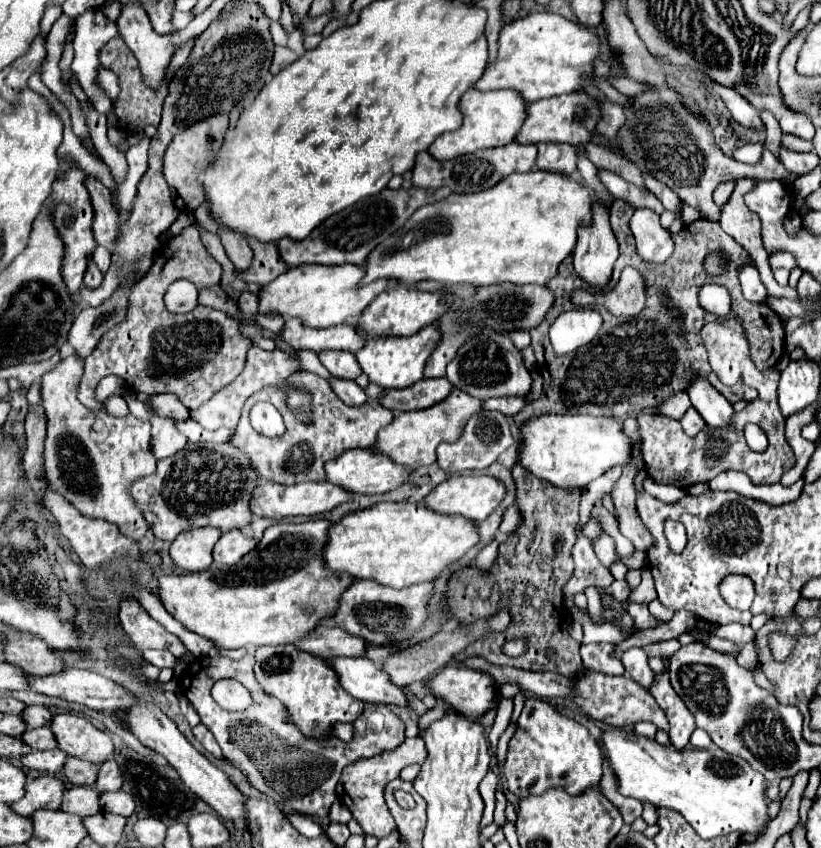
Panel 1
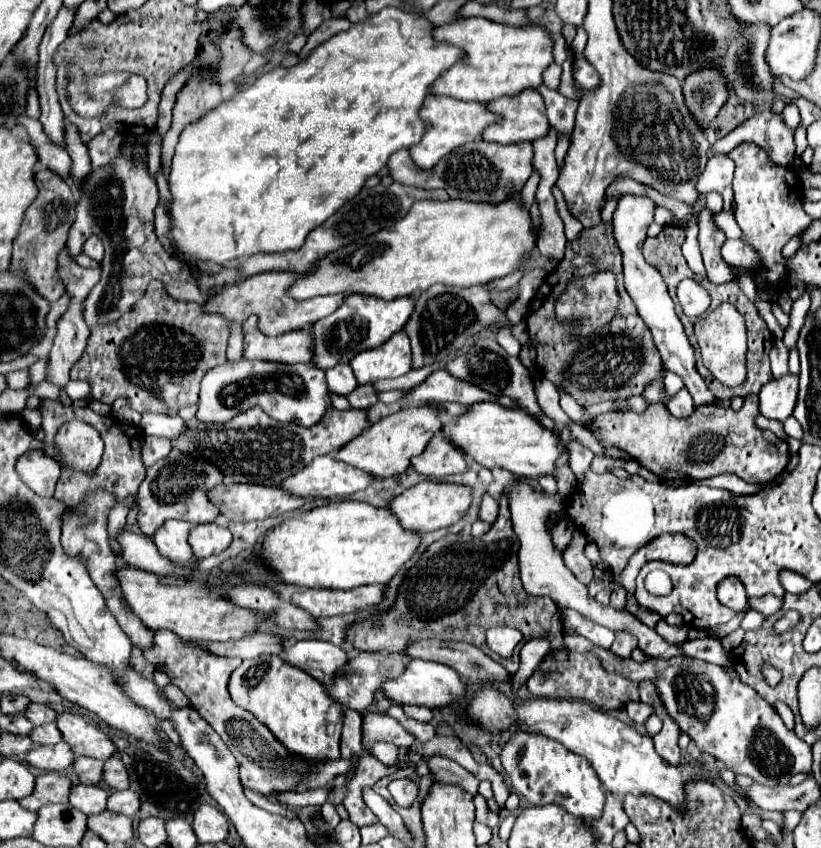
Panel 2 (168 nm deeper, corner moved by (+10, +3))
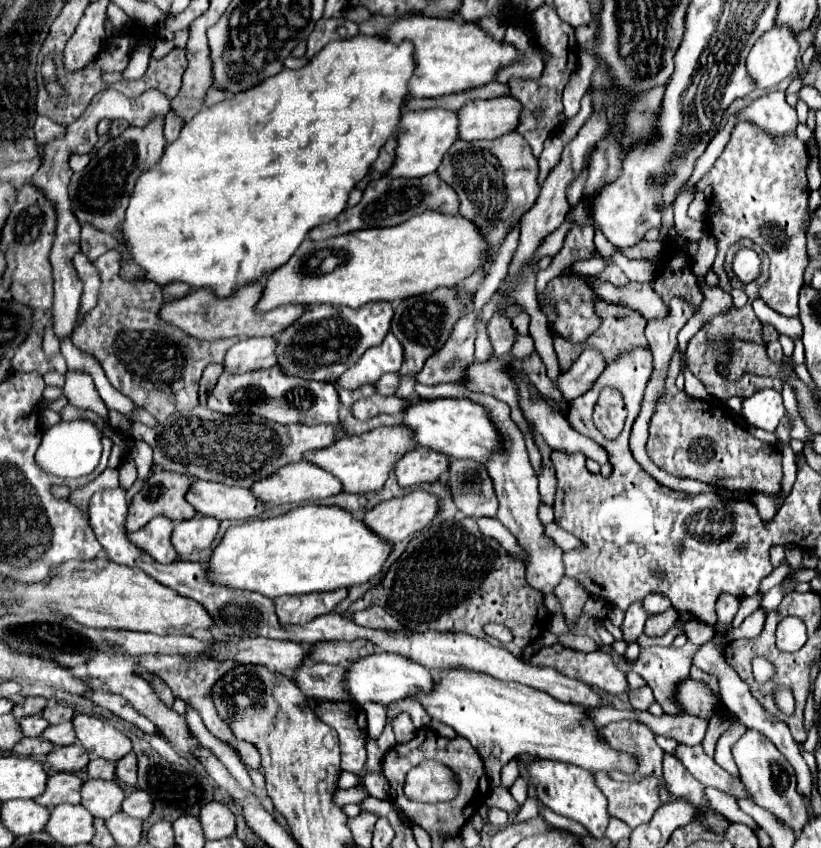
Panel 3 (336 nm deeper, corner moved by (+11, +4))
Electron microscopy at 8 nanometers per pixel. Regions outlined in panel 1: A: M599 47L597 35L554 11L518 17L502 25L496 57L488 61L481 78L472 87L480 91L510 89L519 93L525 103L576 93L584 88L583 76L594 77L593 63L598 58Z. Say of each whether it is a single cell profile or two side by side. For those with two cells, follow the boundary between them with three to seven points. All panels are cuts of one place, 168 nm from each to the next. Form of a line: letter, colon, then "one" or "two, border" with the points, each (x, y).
A: one

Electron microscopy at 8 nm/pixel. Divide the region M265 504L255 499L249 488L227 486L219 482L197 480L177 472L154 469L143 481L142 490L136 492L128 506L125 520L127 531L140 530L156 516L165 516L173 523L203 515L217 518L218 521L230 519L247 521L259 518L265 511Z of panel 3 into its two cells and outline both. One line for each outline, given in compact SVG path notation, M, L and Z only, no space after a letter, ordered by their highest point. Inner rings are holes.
M154 469L151 475L143 481L142 490L134 494L132 502L128 506L125 520L127 531L134 532L135 530L140 530L156 516L165 516L172 520L173 523L197 516L196 509L186 501L185 497L186 491L196 479L185 476L185 474L177 474L177 472Z
M197 480L186 491L186 501L203 516L247 521L259 518L265 504L255 499L249 488L227 486L219 482Z

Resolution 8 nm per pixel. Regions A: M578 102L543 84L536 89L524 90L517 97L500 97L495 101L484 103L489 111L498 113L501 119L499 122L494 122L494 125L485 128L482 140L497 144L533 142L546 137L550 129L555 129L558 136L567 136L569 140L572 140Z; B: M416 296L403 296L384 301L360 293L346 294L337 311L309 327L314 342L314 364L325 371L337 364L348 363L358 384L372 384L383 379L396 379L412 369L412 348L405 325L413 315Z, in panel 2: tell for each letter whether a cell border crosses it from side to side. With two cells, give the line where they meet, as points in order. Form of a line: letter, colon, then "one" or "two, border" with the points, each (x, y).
A: two, border (535, 89), (540, 92), (544, 100), (545, 115), (552, 128)
B: two, border (403, 330), (397, 330), (379, 346), (361, 350), (349, 361), (350, 363)

